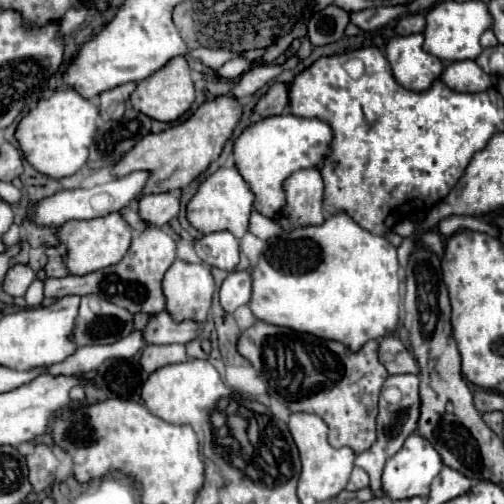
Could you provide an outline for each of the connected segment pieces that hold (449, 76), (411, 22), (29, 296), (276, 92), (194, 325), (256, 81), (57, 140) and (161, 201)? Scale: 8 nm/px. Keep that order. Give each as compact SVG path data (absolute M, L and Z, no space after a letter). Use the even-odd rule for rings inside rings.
M473 60L453 62L445 68L441 80L455 92L483 92L493 86L493 78L485 74Z
M413 14L413 16L401 18L401 20L397 22L395 32L401 34L401 36L419 34L419 32L423 32L423 26L425 26L425 16L423 16L423 14Z
M35 280L35 282L29 286L29 290L27 290L27 294L25 294L25 300L27 300L27 304L29 304L31 308L37 308L37 306L43 302L43 282Z
M275 82L269 92L257 102L255 106L255 114L261 114L261 116L273 116L273 114L283 114L287 112L289 108L289 102L287 102L287 90L289 90L289 84L283 84L283 82Z
M163 310L149 320L143 332L145 332L147 344L173 344L173 342L187 344L199 336L201 324L191 320L175 322L175 318L171 318L171 314Z
M293 56L292 58L288 58L283 64L255 64L251 70L247 70L241 76L241 82L235 84L235 88L231 90L231 94L237 96L237 98L245 98L245 96L257 92L259 88L263 88L265 84L269 84L273 78L277 78L284 70L294 69L298 63L298 56Z
M61 88L51 98L41 100L21 122L15 138L25 152L27 162L51 178L65 178L75 174L89 156L89 146L97 134L99 106L83 98L75 88Z
M175 192L145 194L139 200L141 218L155 226L165 226L179 214L179 210L181 210L181 194Z

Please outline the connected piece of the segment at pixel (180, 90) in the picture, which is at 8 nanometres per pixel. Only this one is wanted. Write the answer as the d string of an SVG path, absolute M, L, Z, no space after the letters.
M175 56L173 60L169 60L169 64L165 64L161 70L157 70L155 74L151 74L143 82L139 82L135 92L131 94L133 108L159 122L179 120L191 108L193 100L195 100L195 88L193 88L193 80L191 80L191 70L183 56Z

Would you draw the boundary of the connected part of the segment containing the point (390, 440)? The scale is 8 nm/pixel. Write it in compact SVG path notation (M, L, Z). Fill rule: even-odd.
M399 374L399 376L389 376L385 380L385 386L397 386L401 390L401 402L399 404L389 404L385 402L385 398L379 400L379 414L377 414L377 440L375 444L361 452L355 458L355 466L363 468L369 478L371 478L371 490L375 498L383 498L383 486L381 486L381 474L383 474L383 466L387 462L387 458L391 458L395 452L401 450L403 442L407 440L409 434L413 434L417 430L417 422L419 422L419 376L415 374Z

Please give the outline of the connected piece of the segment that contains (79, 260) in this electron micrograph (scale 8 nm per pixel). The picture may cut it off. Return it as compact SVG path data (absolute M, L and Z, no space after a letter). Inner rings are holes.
M113 212L109 216L93 218L93 220L71 220L59 226L59 238L69 248L69 254L67 254L69 272L81 276L119 262L119 258L127 254L133 236L131 236L131 226L123 220L123 216L119 212Z

